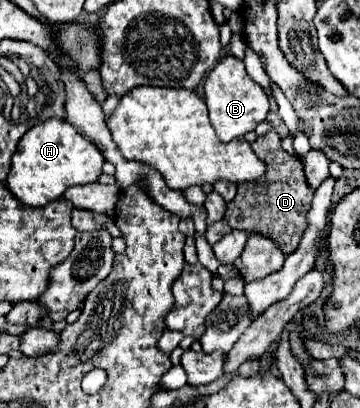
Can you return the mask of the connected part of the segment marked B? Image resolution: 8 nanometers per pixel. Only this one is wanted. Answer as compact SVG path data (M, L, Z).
M232 54L220 60L218 66L208 74L204 82L204 100L210 110L212 126L222 142L230 142L232 138L244 136L246 132L254 130L256 124L262 122L270 110L270 102L262 86L248 76L244 62Z

